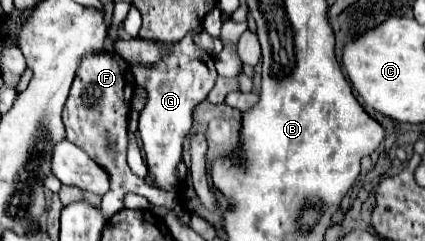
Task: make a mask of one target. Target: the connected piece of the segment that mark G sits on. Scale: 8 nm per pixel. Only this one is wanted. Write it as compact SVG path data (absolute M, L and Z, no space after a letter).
M204 26L194 28L194 32L188 32L184 40L170 44L170 54L162 56L150 68L134 68L136 84L148 90L148 102L140 112L140 134L146 150L148 170L150 174L154 174L154 180L160 190L176 190L178 178L174 170L176 164L182 160L182 144L190 136L192 110L196 104L206 100L218 76L214 68L214 56L202 50L192 40L200 32L204 32Z

